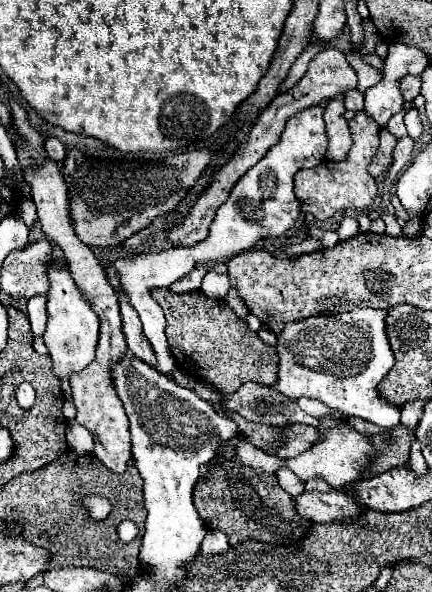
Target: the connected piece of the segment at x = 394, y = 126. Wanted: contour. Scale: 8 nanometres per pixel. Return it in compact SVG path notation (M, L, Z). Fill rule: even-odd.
M400 110L398 114L394 114L388 122L388 130L396 136L396 138L404 138L406 136L406 126L404 126L404 114L406 110Z

